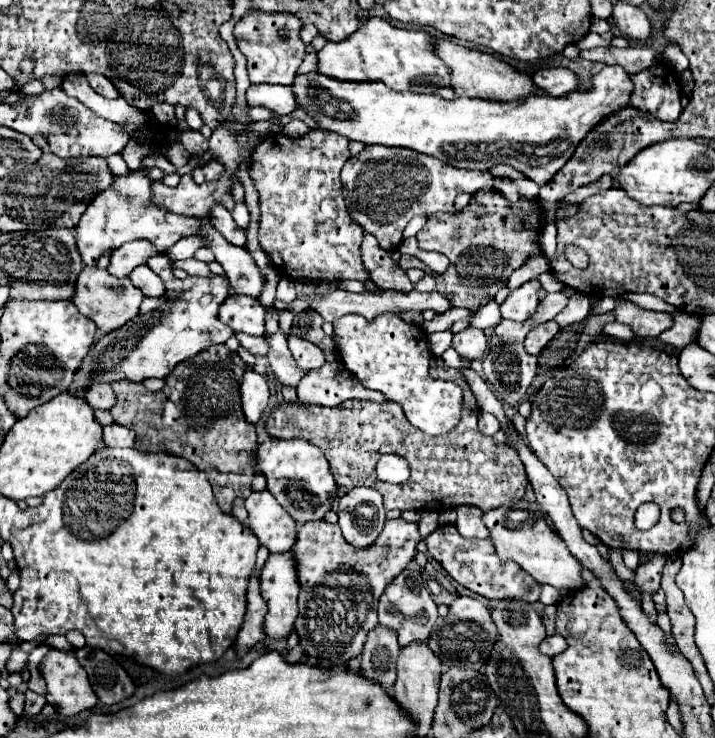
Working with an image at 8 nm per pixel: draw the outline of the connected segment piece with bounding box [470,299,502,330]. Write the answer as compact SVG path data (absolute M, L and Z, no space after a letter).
M493 299L487 305L479 309L472 317L470 325L483 330L488 327L495 327L501 319L499 305L495 299Z

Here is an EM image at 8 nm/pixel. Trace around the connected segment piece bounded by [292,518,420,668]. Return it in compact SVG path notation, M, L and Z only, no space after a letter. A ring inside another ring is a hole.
M402 518L386 520L376 544L364 552L360 552L360 548L352 548L344 540L338 524L312 520L298 528L298 540L292 548L292 558L296 562L296 576L300 584L300 612L294 622L294 628L298 632L302 652L310 664L320 664L322 668L338 668L360 656L366 634L378 624L376 608L380 594L390 584L390 580L396 578L416 556L418 542L418 526ZM332 572L358 572L360 590L352 592L330 588L328 580Z

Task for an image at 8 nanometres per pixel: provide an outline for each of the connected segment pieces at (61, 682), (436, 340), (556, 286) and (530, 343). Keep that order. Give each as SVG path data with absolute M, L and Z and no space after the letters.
M50 648L44 656L42 676L48 684L46 702L52 704L58 714L76 716L78 712L90 710L98 704L88 676L80 668L74 652Z
M451 331L436 332L428 336L429 349L434 356L440 357L442 353L451 346Z
M550 271L538 276L542 288L548 293L561 292L565 287Z
M552 320L552 322L546 322L546 324L540 324L540 326L536 326L536 328L532 328L532 330L528 332L526 340L524 340L528 352L540 354L540 350L556 336L558 330L560 330L560 328L558 328L558 324L556 324L554 320Z

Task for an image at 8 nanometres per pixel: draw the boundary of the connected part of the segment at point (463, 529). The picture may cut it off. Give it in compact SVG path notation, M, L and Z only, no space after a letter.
M460 506L456 508L456 512L458 512L458 520L454 526L462 538L488 538L488 528L484 528L480 508Z

